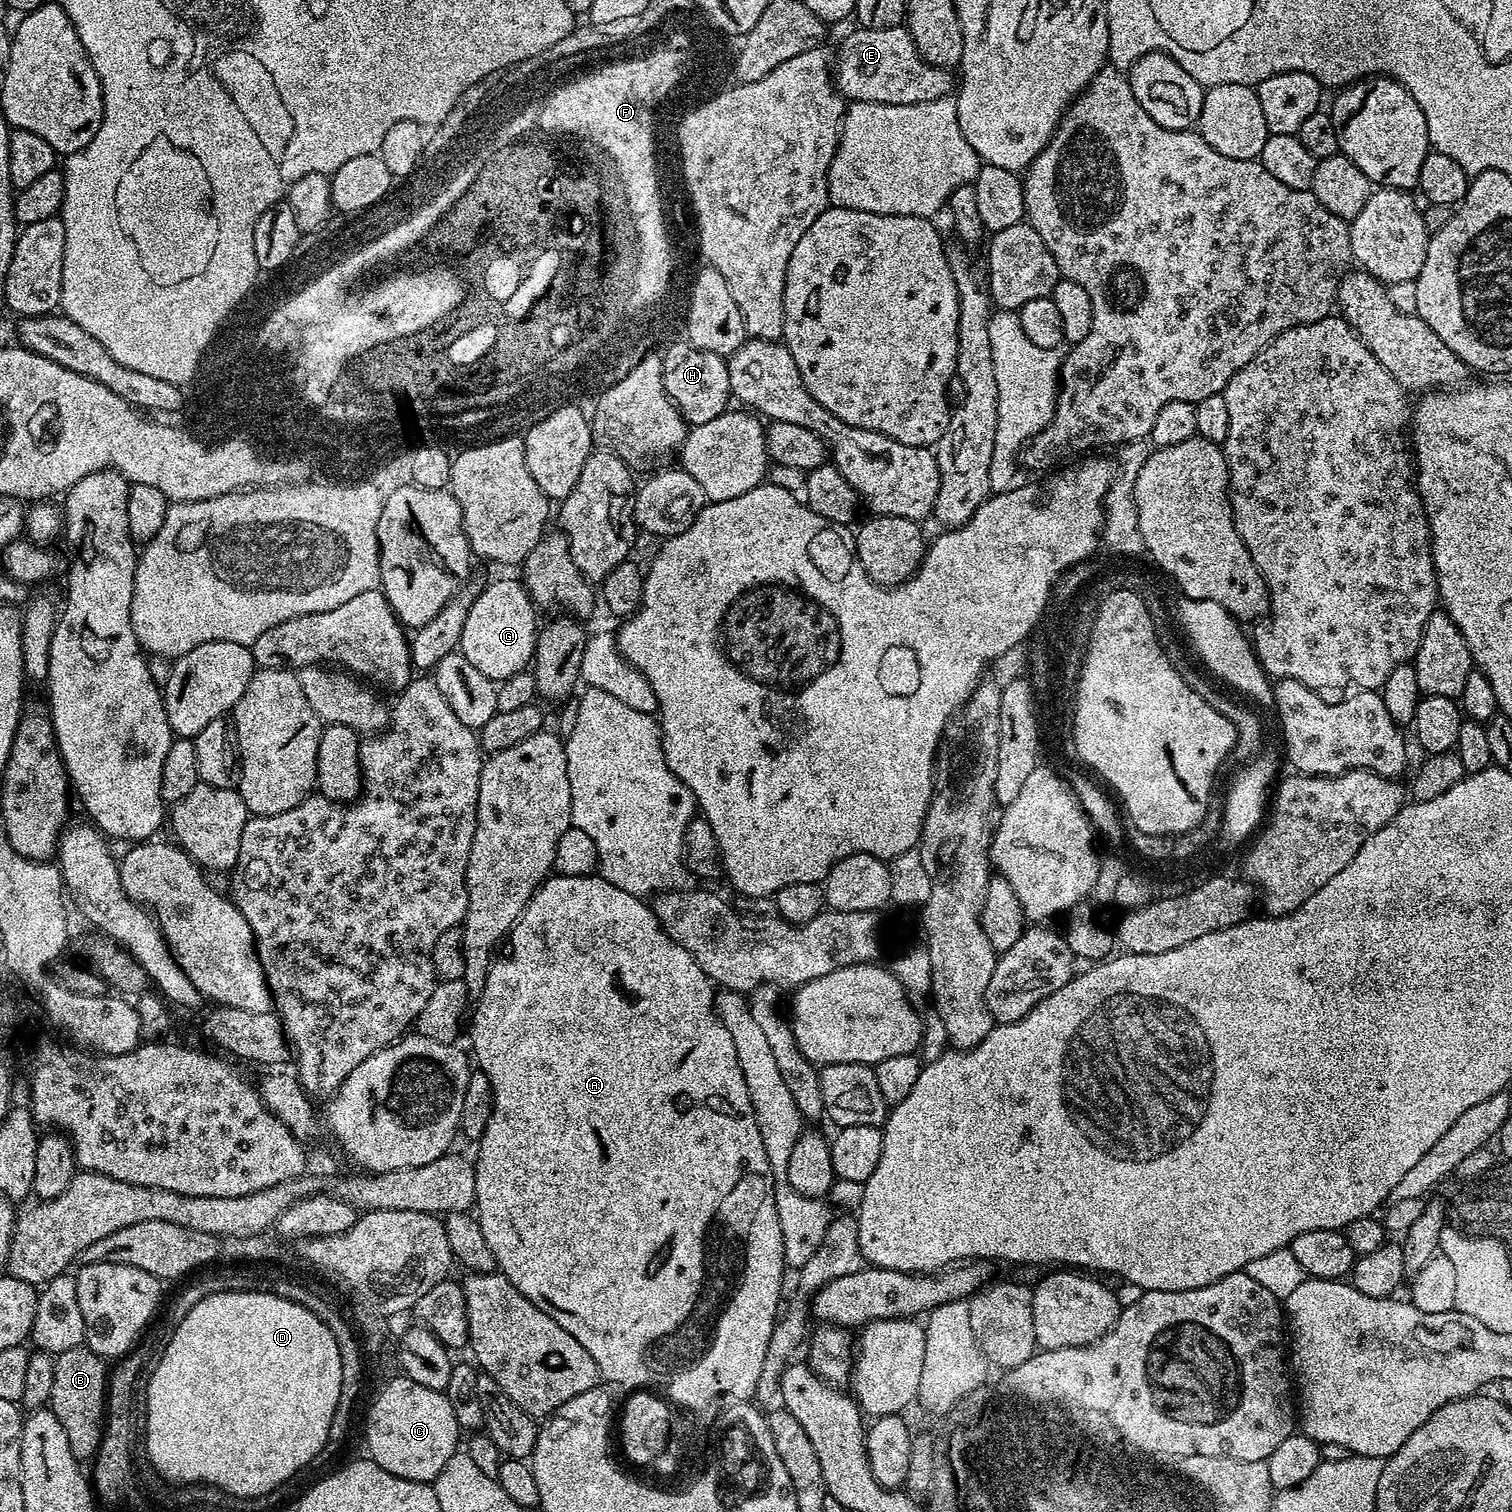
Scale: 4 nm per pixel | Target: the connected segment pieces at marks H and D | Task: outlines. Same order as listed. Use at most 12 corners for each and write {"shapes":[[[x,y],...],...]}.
{"shapes":[[[687,339],[663,349],[666,394],[689,425],[729,411],[727,359]],[[269,1292],[182,1318],[148,1387],[168,1482],[271,1497],[324,1447],[334,1334]]]}

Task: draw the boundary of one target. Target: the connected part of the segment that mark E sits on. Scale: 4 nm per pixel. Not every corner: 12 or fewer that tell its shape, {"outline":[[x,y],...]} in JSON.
{"outline":[[857,27],[834,83],[845,101],[945,99],[953,73],[906,27]]}

